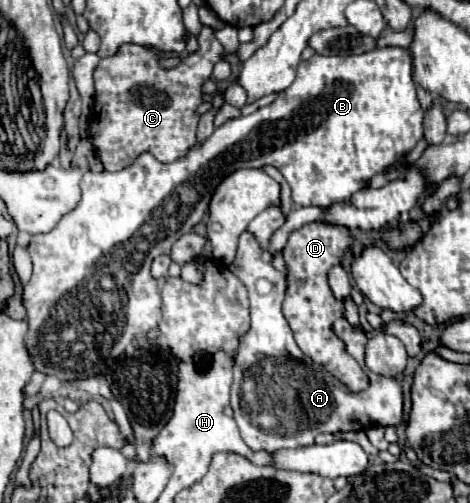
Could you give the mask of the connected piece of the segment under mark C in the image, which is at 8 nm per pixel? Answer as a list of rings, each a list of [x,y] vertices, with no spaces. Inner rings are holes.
[[[201,26],[197,36],[199,48],[185,56],[179,66],[175,68],[161,68],[157,54],[139,44],[123,44],[117,54],[107,56],[95,68],[95,104],[93,104],[93,118],[89,120],[89,136],[95,146],[95,156],[103,162],[103,168],[109,172],[117,172],[129,166],[139,154],[149,152],[159,162],[175,162],[183,158],[195,146],[195,132],[199,114],[197,108],[203,104],[203,82],[211,78],[213,66],[223,58],[223,46],[217,40],[215,32],[209,26]]]

